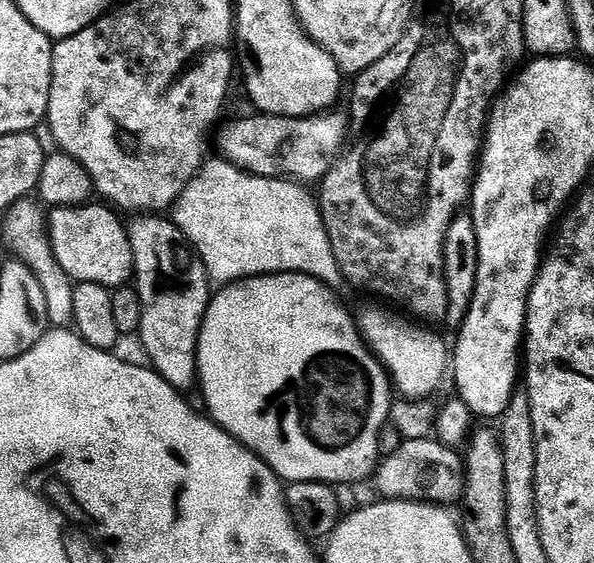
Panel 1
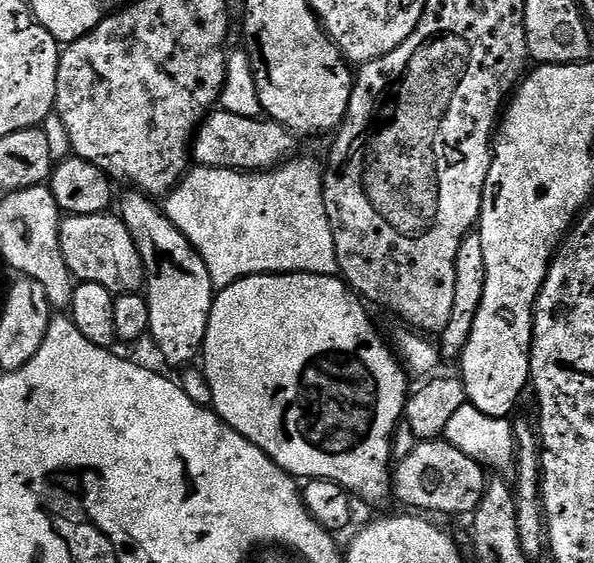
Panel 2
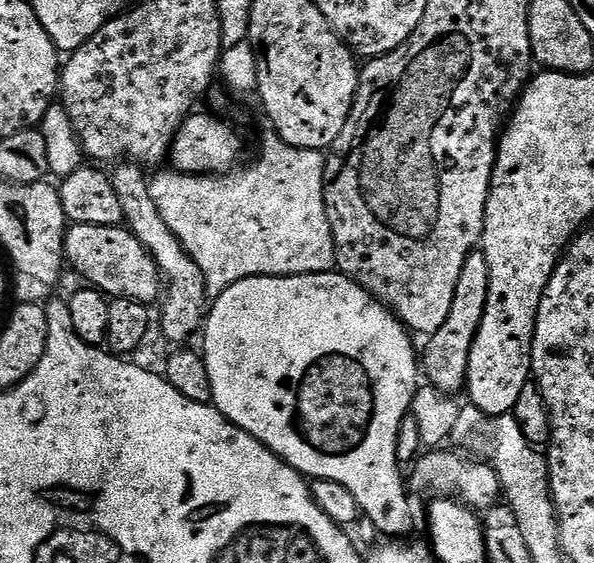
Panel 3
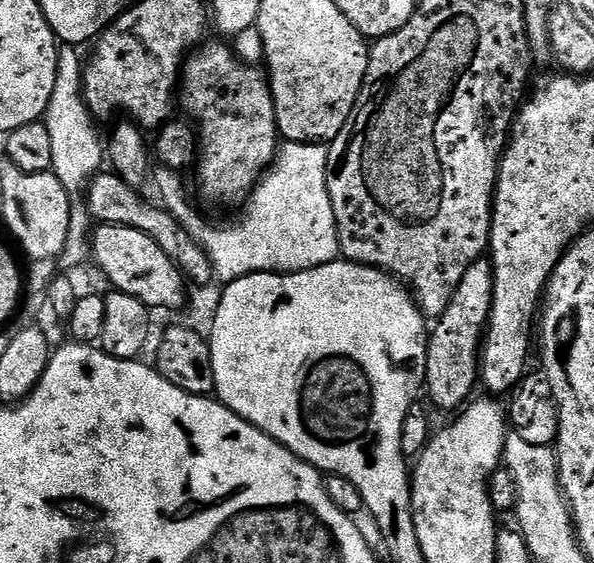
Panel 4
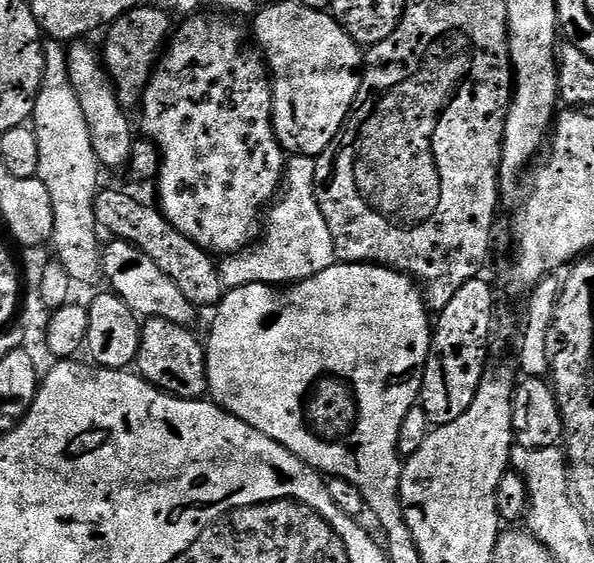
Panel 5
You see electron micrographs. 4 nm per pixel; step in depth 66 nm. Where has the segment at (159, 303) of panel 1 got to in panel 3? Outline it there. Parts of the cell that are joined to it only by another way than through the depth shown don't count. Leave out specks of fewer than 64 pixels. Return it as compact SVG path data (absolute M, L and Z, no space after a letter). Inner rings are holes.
M120 162L111 169L110 179L114 186L114 194L118 194L118 202L122 206L124 224L129 232L146 246L146 250L154 258L154 262L160 268L162 277L162 303L159 305L158 328L164 331L164 336L172 346L180 346L183 340L188 340L192 335L201 331L206 319L206 305L210 297L204 285L202 270L198 270L198 262L190 258L188 251L182 246L182 242L162 222L162 214L158 214L158 206L154 206L154 198L150 198L148 189L149 177L144 176L145 169L141 165L131 162Z

